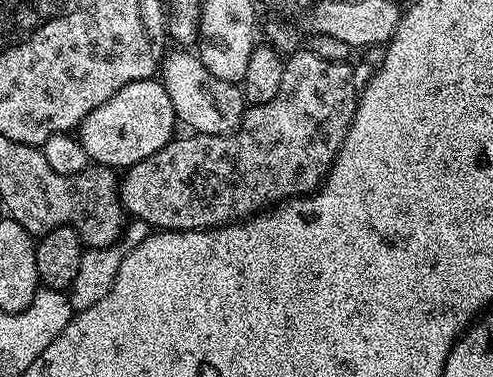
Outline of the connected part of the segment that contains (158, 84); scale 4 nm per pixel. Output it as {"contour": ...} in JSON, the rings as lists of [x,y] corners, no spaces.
{"contour":[[[152,79],[149,81],[130,81],[117,95],[105,99],[101,107],[89,111],[89,115],[83,120],[83,124],[77,130],[77,138],[83,145],[88,158],[100,167],[126,171],[132,165],[149,159],[161,147],[165,147],[176,136],[177,118],[173,111],[173,99],[169,99],[169,91],[164,87],[162,80]]]}

